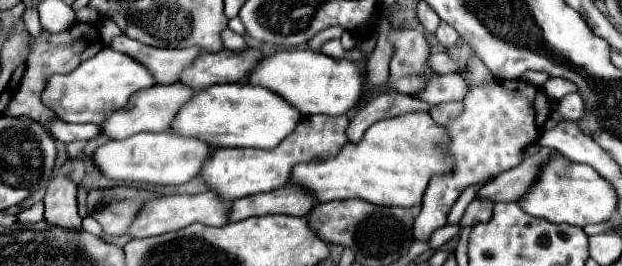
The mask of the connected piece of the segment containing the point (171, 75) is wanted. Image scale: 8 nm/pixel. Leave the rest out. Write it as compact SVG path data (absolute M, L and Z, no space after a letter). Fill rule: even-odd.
M125 35L115 37L109 43L115 51L131 55L155 75L157 83L175 83L185 67L189 67L195 57L201 53L201 47L189 49L157 49L151 45L143 45L135 39L127 39Z

